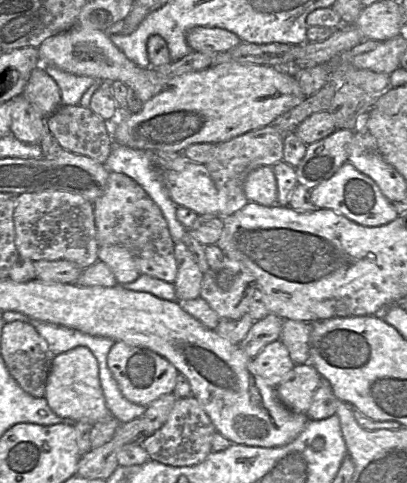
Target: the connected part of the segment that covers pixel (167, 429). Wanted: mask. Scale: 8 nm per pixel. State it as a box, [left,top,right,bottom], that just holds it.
[141,396,216,467]

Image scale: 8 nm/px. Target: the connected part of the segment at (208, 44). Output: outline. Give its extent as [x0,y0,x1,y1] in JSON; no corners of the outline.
[186,26,241,53]

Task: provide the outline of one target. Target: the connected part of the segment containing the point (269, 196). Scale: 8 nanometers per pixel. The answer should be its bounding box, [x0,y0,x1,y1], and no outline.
[243,166,277,207]

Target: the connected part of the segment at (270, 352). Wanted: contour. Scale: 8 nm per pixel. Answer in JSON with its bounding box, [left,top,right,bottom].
[252,339,294,388]

